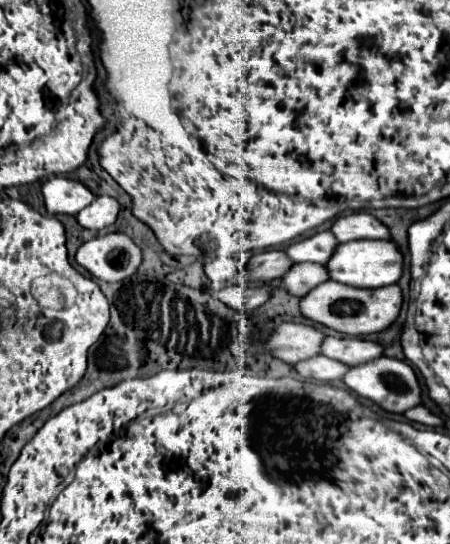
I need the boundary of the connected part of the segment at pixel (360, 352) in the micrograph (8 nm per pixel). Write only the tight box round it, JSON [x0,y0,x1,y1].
[322,337,384,365]

